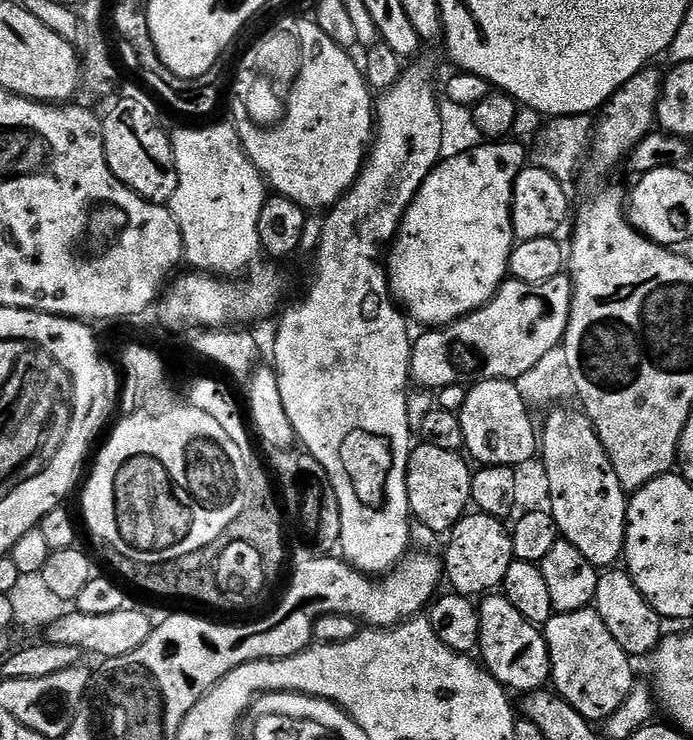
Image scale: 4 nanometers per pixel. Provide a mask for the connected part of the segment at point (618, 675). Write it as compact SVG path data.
M592 606L573 612L557 612L552 615L550 622L542 626L542 631L550 650L551 683L555 691L589 722L607 721L614 710L626 702L632 693L634 681L633 661L624 653L622 646L614 642L610 630L606 630L602 614L598 614Z

